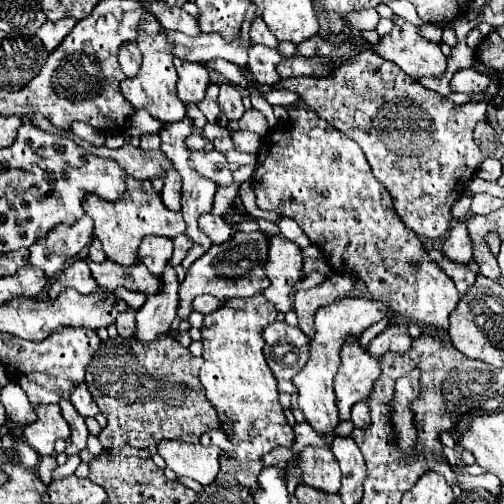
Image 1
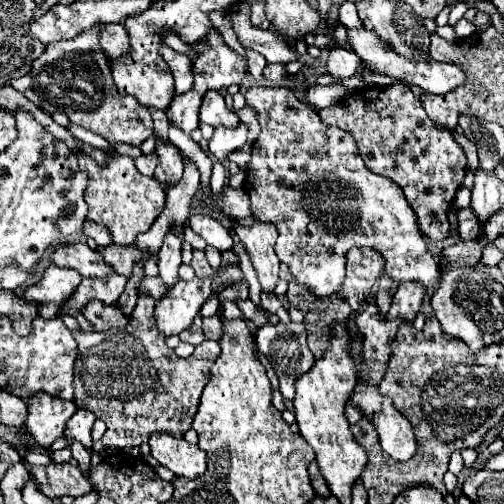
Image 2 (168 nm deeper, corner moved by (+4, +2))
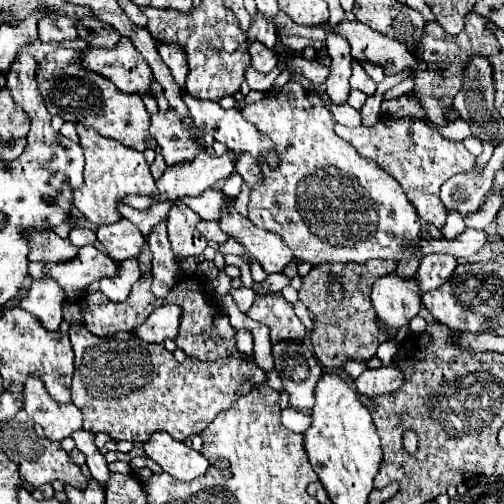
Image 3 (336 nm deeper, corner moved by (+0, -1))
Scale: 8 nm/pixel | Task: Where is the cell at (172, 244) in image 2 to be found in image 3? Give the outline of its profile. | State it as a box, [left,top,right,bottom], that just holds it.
[168,203,206,263]

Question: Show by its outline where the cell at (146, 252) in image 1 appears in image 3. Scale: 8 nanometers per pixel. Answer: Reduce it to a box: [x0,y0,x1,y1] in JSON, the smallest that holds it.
[28,245,118,299]

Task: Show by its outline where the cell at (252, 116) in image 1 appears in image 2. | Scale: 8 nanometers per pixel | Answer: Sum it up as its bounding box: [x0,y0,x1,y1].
[208,124,246,162]

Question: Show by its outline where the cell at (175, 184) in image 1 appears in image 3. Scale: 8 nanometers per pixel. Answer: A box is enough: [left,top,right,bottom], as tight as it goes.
[150,109,200,167]

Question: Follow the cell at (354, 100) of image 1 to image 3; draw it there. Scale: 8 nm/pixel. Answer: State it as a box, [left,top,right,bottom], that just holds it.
[334,115,474,229]

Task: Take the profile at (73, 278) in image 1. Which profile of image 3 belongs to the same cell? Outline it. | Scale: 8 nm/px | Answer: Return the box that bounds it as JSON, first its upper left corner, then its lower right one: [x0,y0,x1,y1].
[20,277,64,331]

